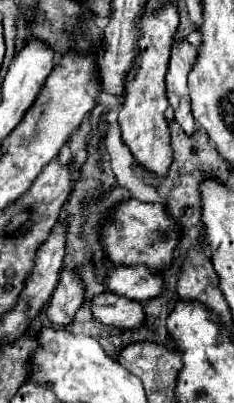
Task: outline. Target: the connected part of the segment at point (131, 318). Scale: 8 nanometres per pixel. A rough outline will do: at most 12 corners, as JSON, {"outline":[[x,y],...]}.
{"outline":[[115,293],[89,301],[93,321],[131,329],[143,321],[139,301]]}

